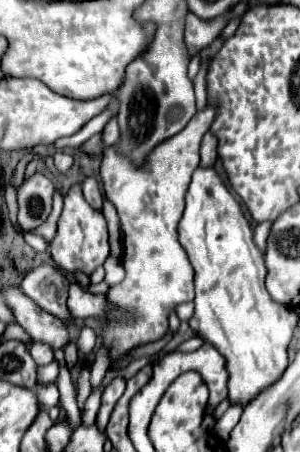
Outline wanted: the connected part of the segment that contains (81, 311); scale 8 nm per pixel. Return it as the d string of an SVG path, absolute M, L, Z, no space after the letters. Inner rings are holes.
M71 283L67 309L71 317L99 317L99 309L103 309L103 295L91 295L83 291L79 283Z

